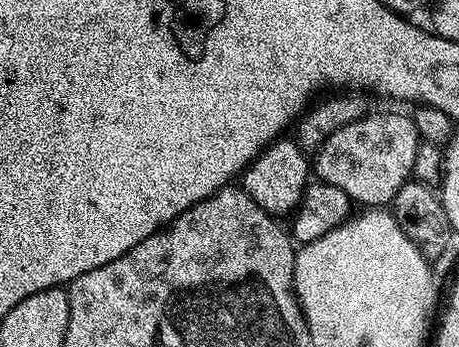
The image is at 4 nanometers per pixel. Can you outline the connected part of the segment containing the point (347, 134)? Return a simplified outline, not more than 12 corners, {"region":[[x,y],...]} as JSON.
{"region":[[365,113],[334,130],[314,174],[364,208],[412,178],[408,114]]}

